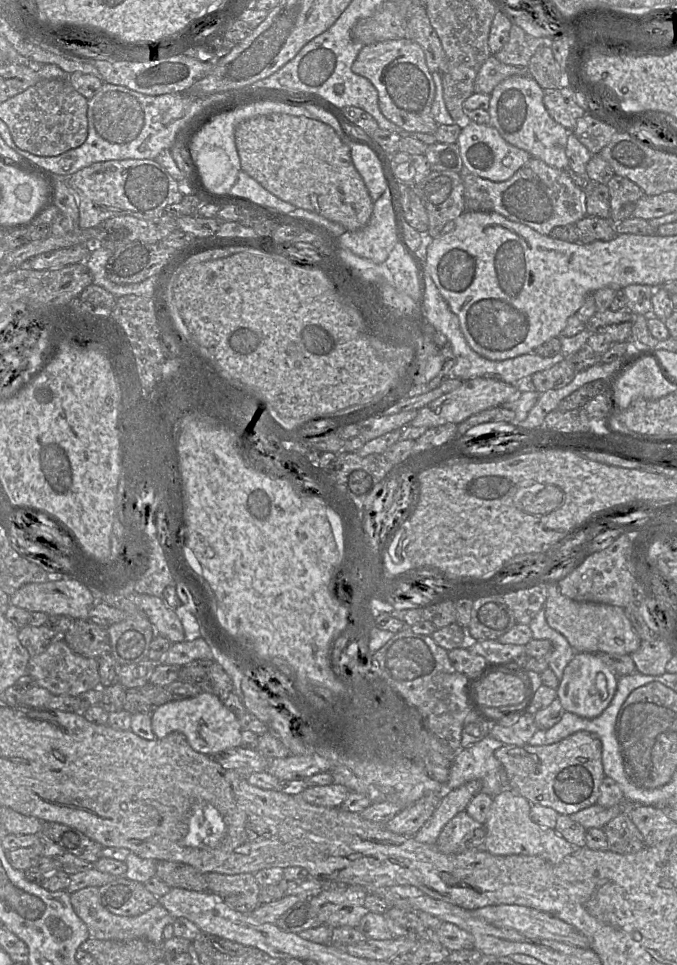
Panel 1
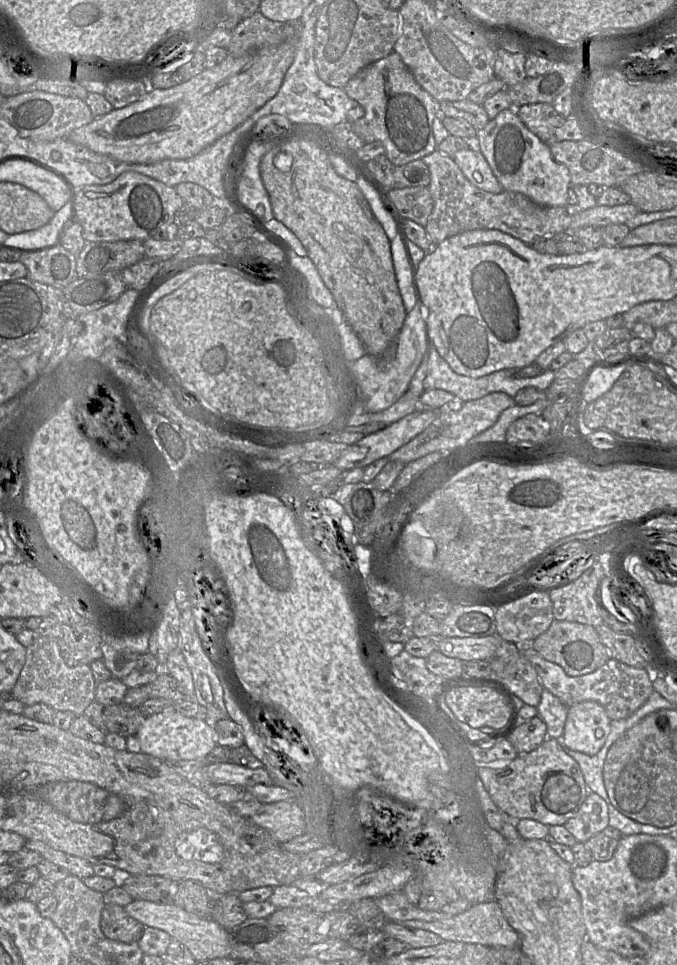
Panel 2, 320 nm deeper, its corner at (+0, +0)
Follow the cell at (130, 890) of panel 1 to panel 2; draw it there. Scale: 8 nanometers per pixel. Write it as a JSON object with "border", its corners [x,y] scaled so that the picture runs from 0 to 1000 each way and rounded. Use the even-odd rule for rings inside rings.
{"border":[[[155,937],[149,945],[149,964],[164,974],[182,977],[204,975],[213,960],[191,949],[183,940],[171,937]]]}

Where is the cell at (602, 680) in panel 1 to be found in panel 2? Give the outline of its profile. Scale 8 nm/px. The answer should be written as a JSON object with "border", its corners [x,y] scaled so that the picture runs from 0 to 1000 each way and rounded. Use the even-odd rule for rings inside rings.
{"border":[[[863,726],[839,734],[832,771],[840,776],[879,782],[891,774],[903,755],[894,735],[877,726]]]}

